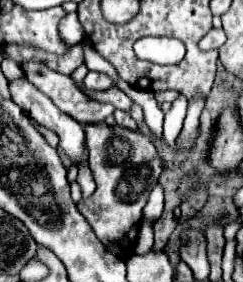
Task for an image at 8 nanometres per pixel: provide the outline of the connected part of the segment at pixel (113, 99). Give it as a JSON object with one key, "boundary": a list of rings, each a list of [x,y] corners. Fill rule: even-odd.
{"boundary":[[[81,82],[79,86],[81,86],[81,92],[83,92],[85,96],[89,96],[89,98],[93,98],[93,100],[97,100],[97,102],[109,102],[109,104],[113,104],[115,108],[123,108],[123,110],[127,110],[129,104],[131,104],[131,100],[129,100],[121,90],[117,90],[117,88],[107,88],[107,90],[103,90],[103,92],[97,92],[97,90],[85,88],[83,82]]]}

